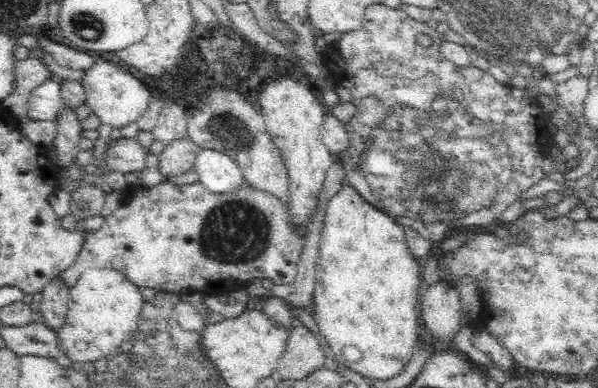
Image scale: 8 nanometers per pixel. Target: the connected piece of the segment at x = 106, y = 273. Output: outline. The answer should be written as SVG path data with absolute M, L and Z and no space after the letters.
M87 269L70 289L70 303L65 323L55 331L63 354L80 365L95 362L121 347L135 335L144 304L140 289L122 273L113 270Z

